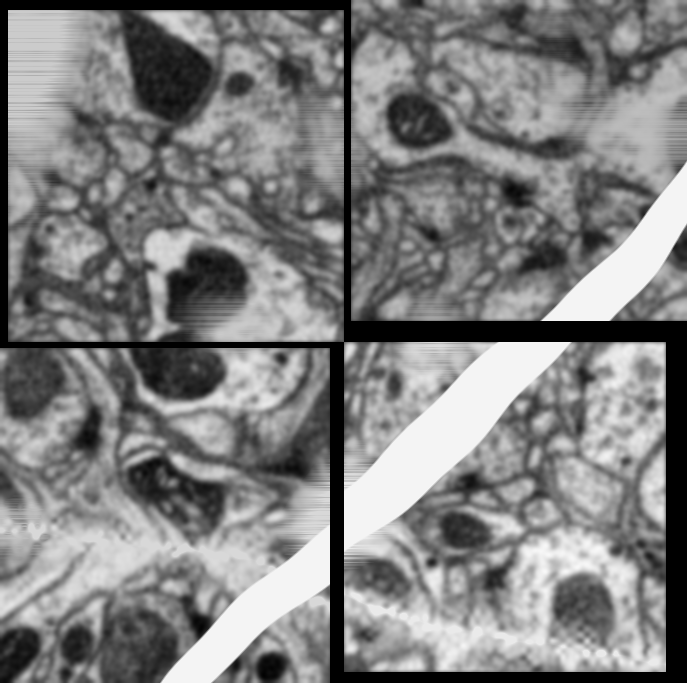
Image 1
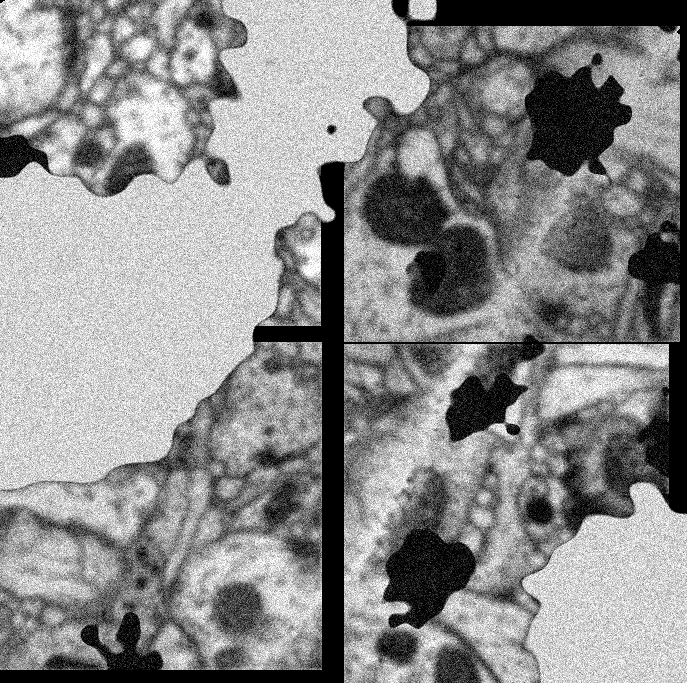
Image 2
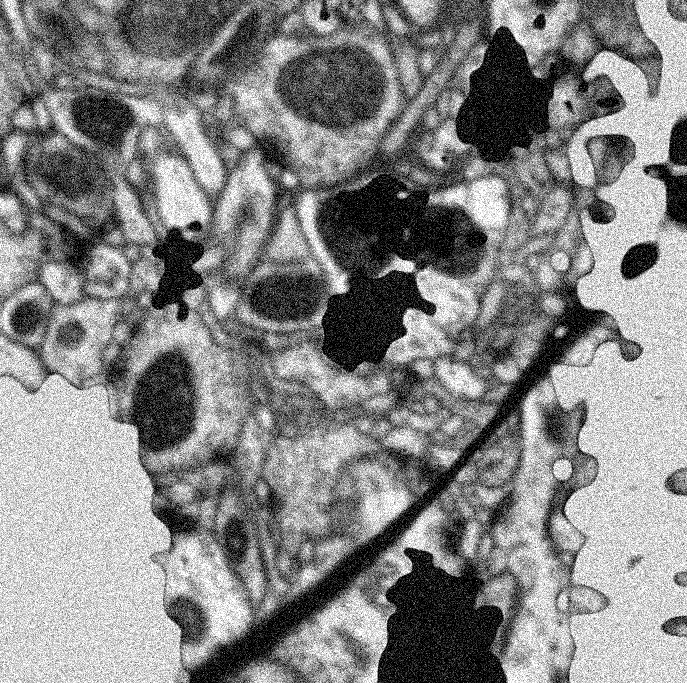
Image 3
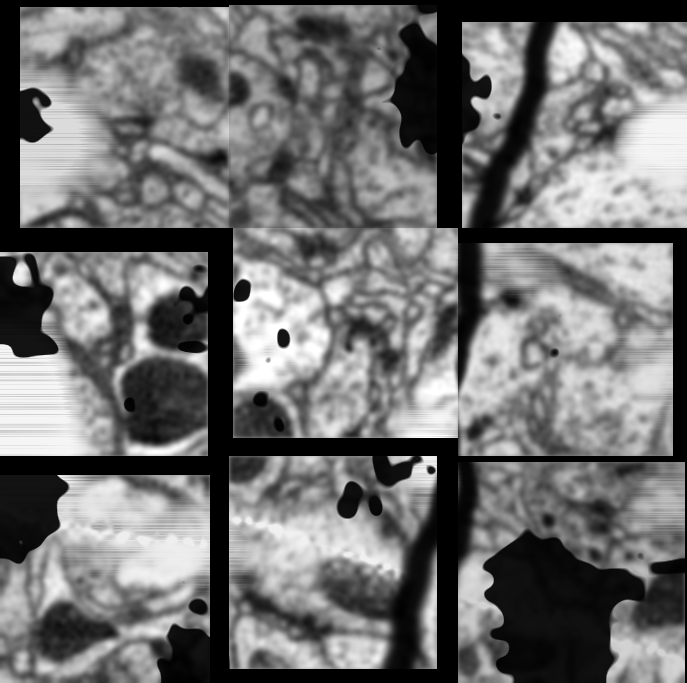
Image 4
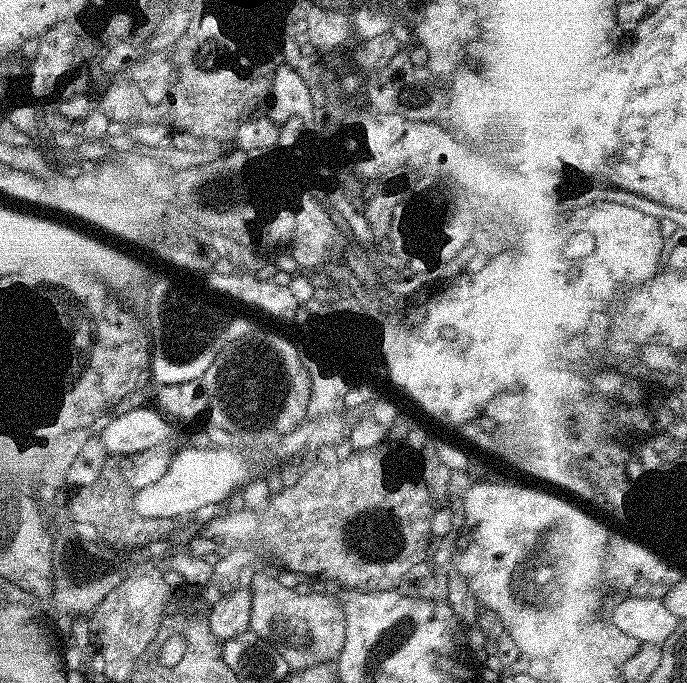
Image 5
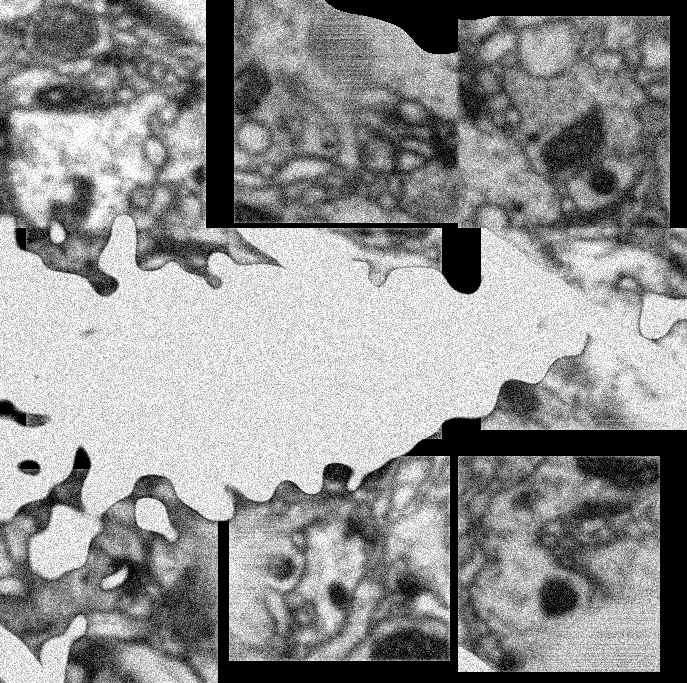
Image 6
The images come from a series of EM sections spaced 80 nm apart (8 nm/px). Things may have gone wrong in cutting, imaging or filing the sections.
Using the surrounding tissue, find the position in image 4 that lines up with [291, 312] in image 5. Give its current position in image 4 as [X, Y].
[317, 312]

